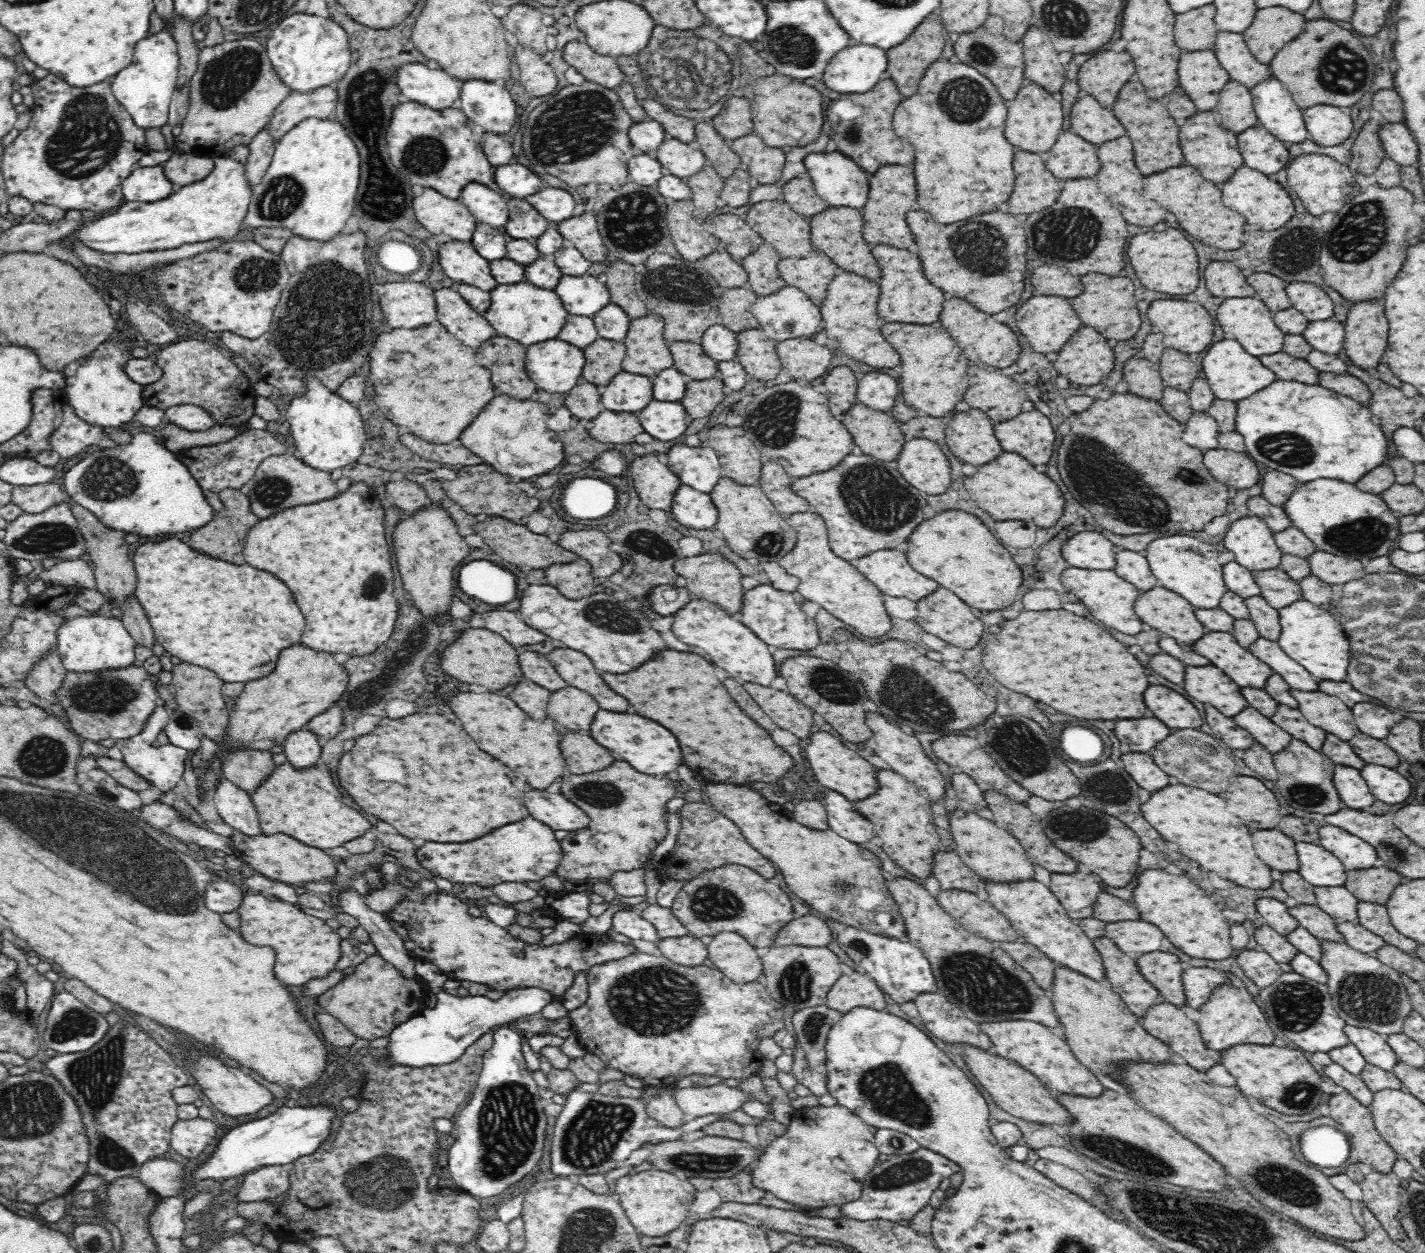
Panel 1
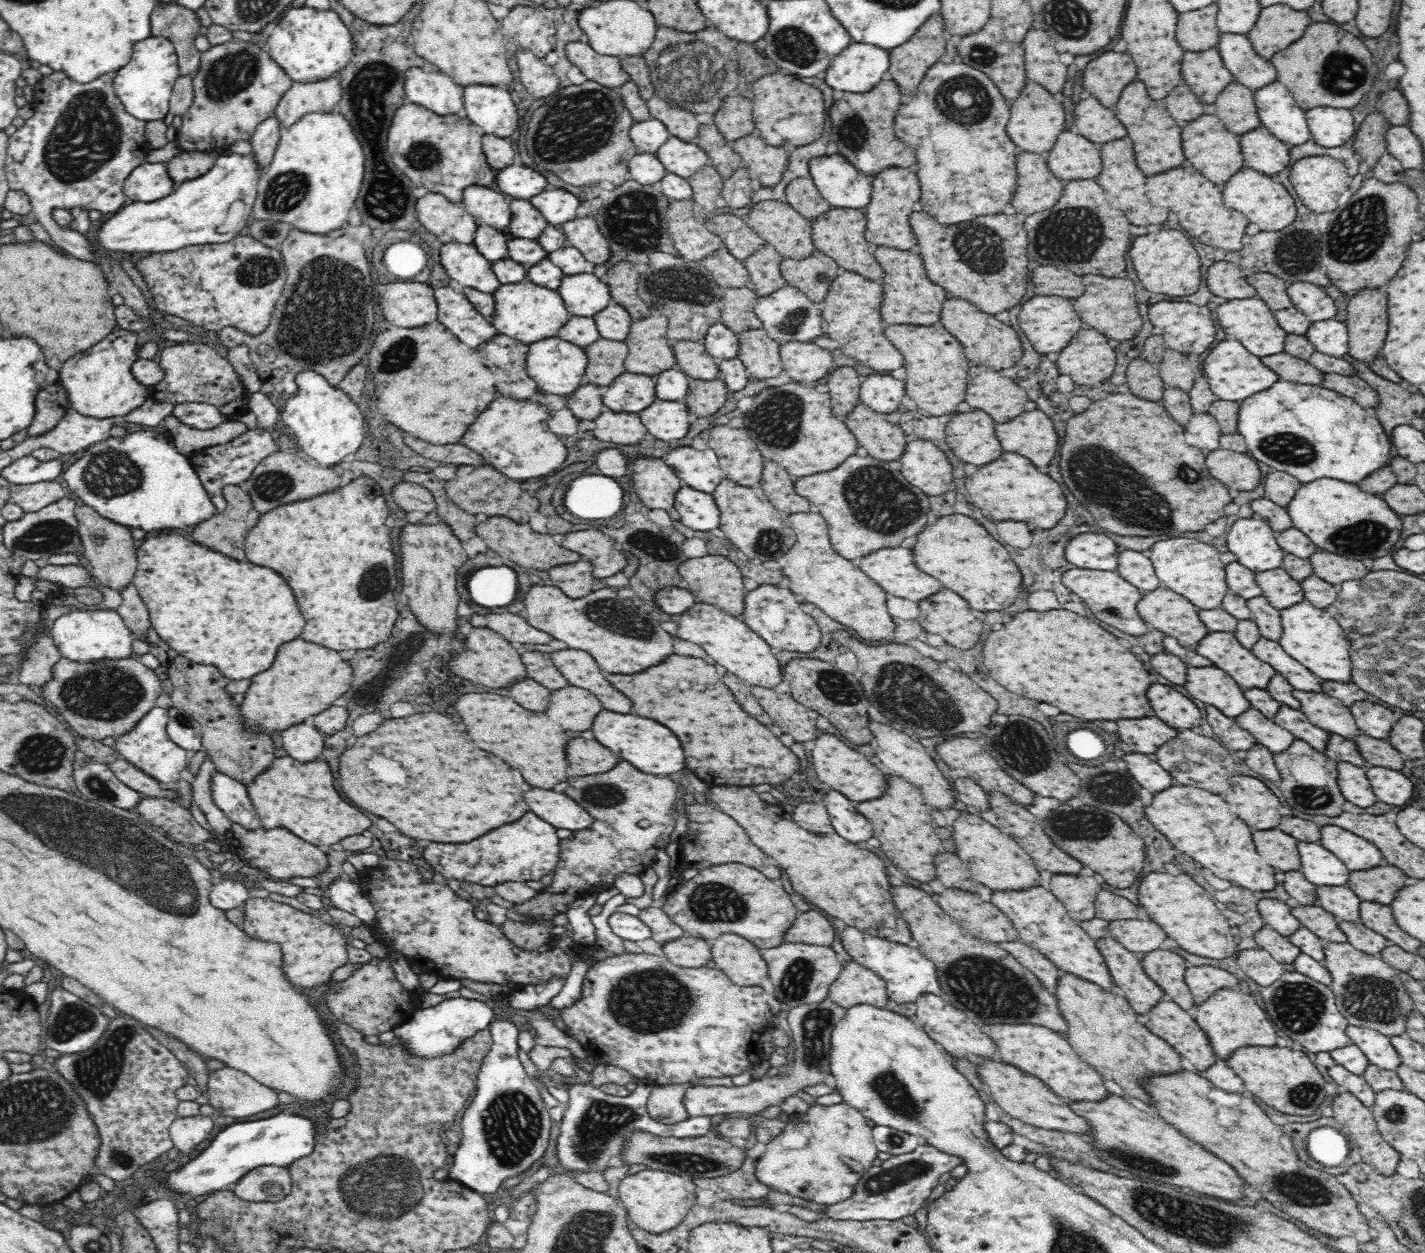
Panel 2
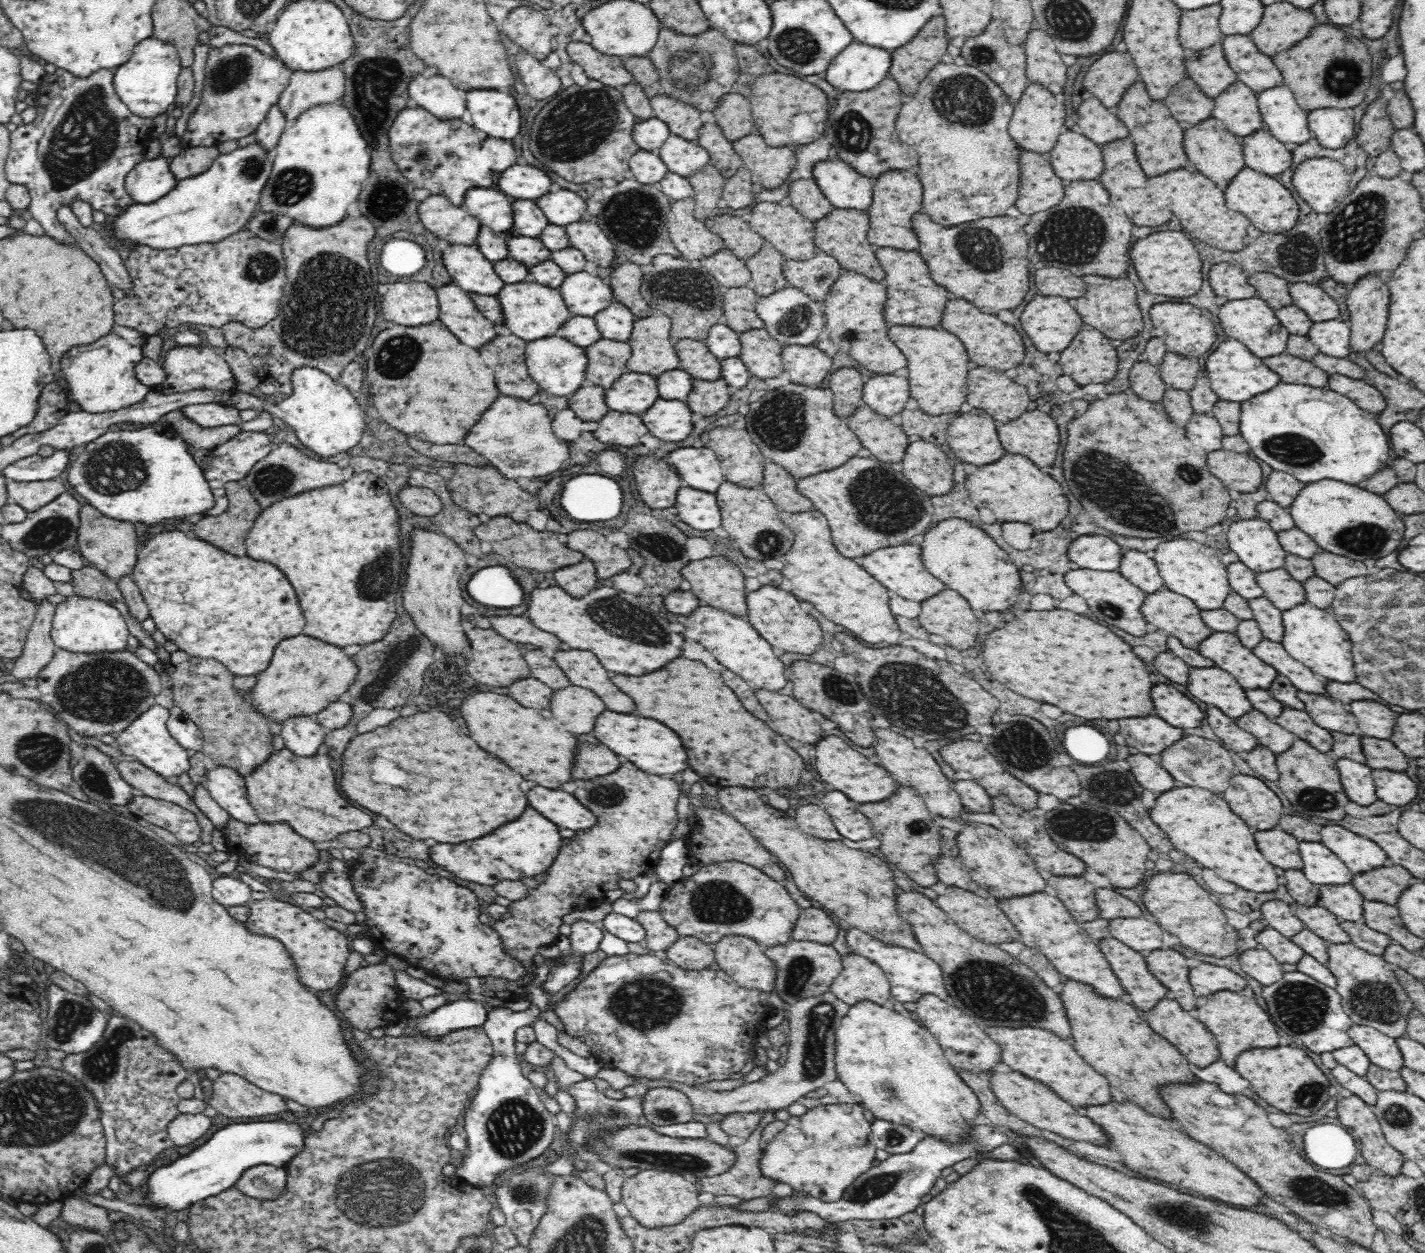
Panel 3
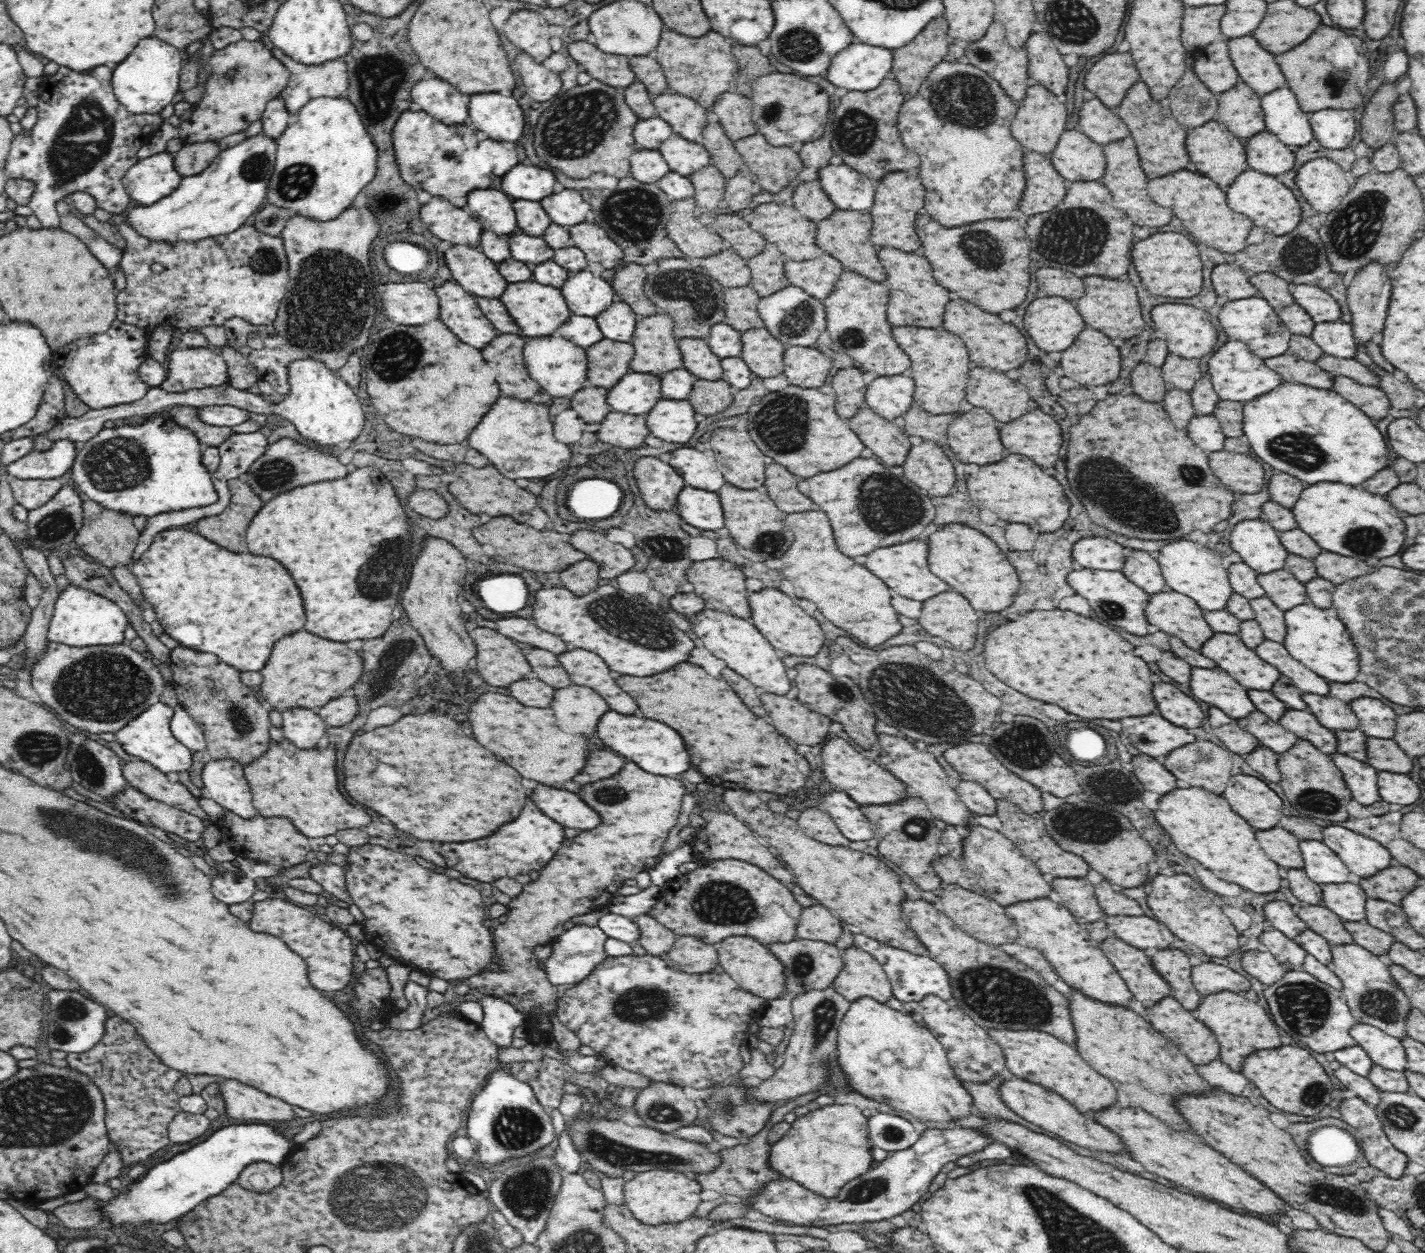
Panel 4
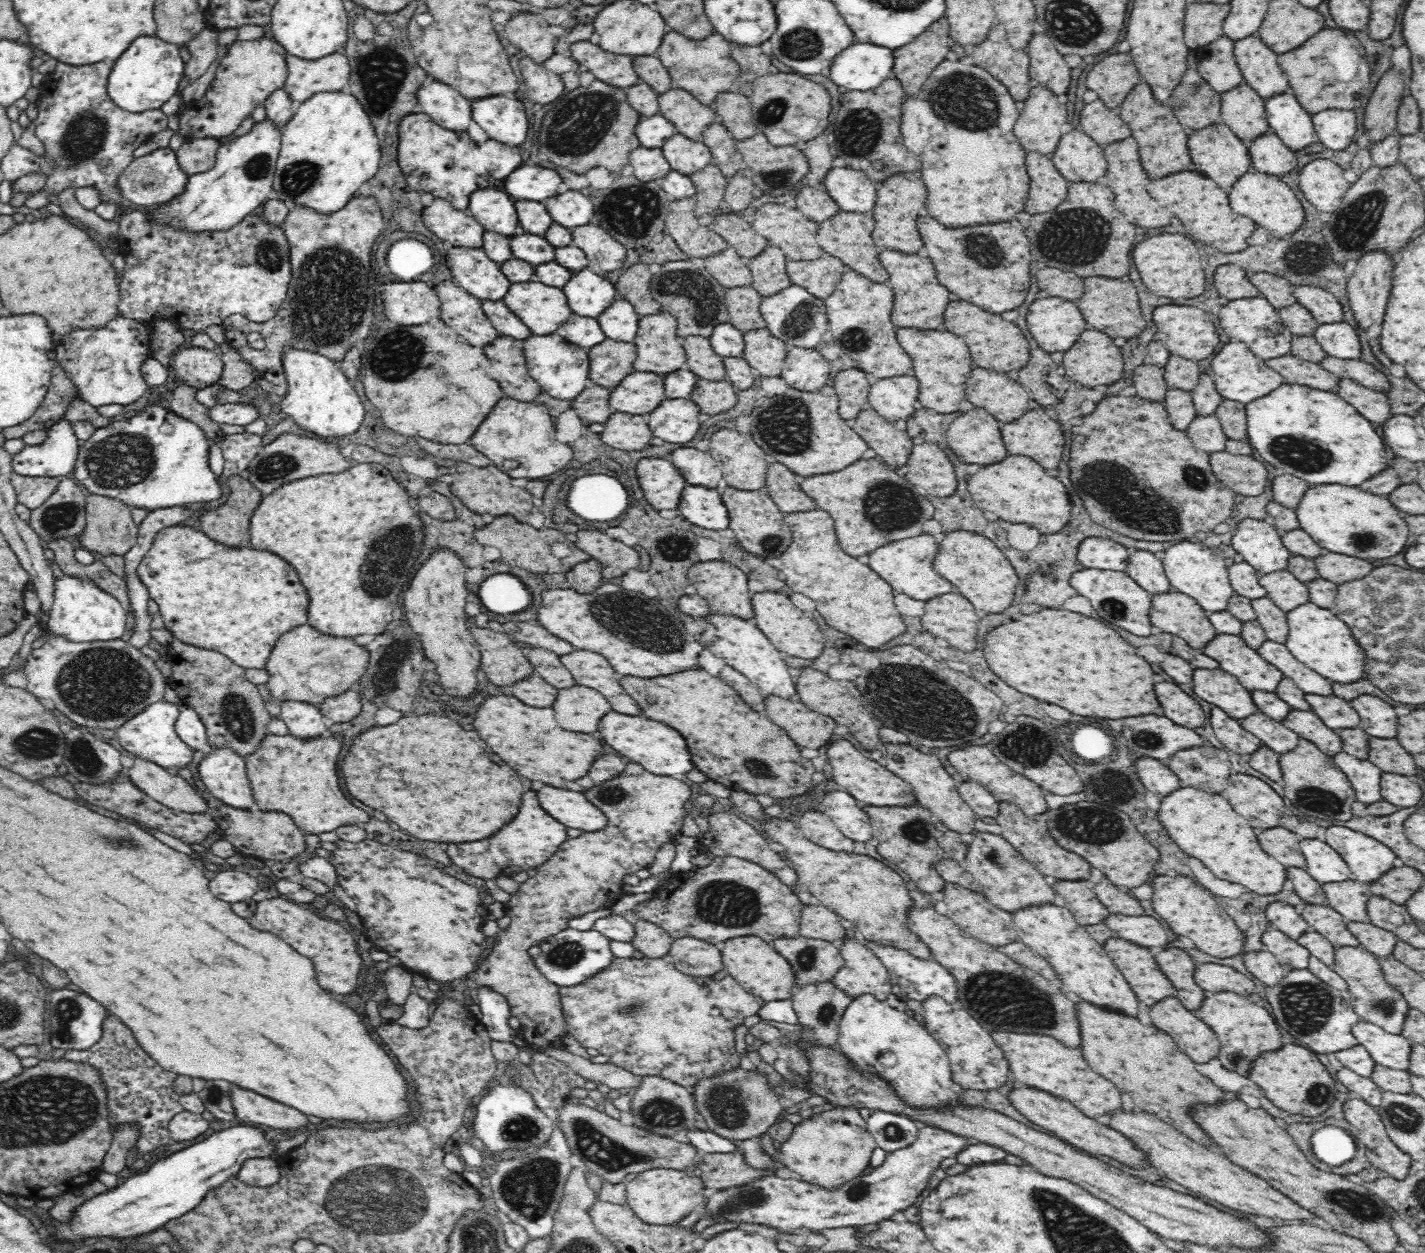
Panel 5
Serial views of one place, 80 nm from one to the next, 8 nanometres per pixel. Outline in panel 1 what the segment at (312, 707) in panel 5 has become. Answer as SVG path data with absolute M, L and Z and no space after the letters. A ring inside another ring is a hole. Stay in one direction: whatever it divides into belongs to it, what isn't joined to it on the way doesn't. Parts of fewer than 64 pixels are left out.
M307 726L290 732L283 740L283 753L292 765L301 769L317 764L323 741Z

